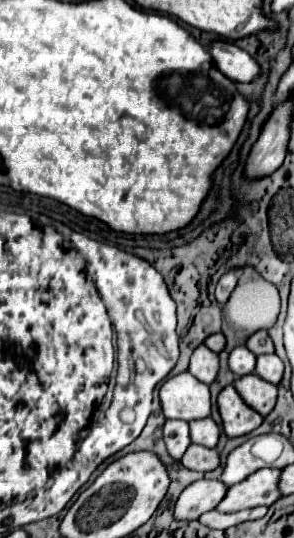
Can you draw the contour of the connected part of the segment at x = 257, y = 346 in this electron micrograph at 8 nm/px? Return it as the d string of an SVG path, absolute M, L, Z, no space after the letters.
M257 331L253 333L247 341L245 341L245 347L255 353L255 355L263 355L263 353L273 353L273 341L269 339L267 331Z

